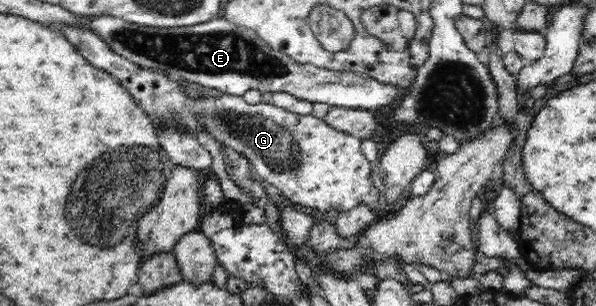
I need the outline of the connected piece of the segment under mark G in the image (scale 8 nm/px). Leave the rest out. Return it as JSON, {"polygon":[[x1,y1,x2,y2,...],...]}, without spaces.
{"polygon":[[71,26,63,27,58,31,71,41,75,49,79,50,91,65,115,76,124,89,127,89,133,95,133,99,141,105,140,109,143,109,147,117,151,118,152,125,158,131,176,129,180,133,195,136,201,131,208,133,215,142,221,144,222,150,234,151,239,153,240,157,247,158,247,161,251,162,251,167,267,183,277,187,279,193,289,197,291,201,301,203,305,207,315,207,320,212,327,212,329,209,338,209,342,212,351,210,355,206,365,205,375,215,384,214,379,207,379,192,371,182,370,175,374,165,368,162,361,152,362,141,358,137,331,128,324,118,314,115,303,116,261,100,249,104,242,96,225,93,218,95,218,92,214,96,203,96,203,94,189,96,181,79,151,68,141,68,126,57,115,53,111,46,93,30]]}

